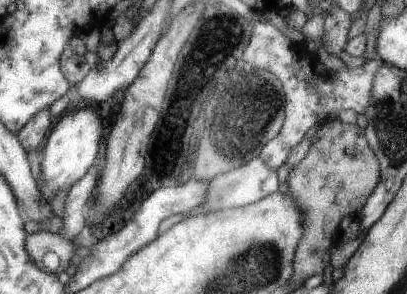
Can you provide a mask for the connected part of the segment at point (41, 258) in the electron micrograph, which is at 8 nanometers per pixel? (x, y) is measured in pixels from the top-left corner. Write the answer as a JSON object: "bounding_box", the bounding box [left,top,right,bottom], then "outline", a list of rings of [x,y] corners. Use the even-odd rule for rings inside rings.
{"bounding_box":[27,231,78,276],"outline":[[[36,231],[28,235],[27,249],[42,270],[53,270],[56,274],[64,276],[64,270],[68,270],[78,250],[78,245],[72,240],[60,233]]]}

